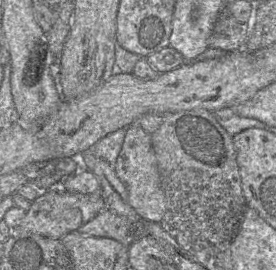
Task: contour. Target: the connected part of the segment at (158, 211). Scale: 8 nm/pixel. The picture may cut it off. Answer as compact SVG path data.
M132 124L126 128L124 142L114 168L118 178L127 188L128 200L132 208L141 218L160 223L166 211L165 195L161 186L151 135L140 125Z

